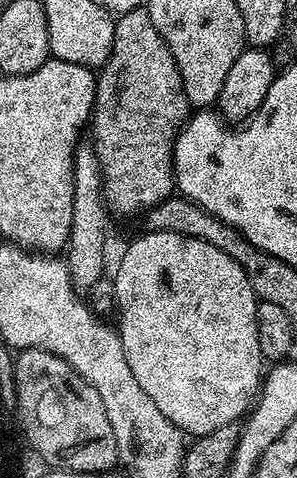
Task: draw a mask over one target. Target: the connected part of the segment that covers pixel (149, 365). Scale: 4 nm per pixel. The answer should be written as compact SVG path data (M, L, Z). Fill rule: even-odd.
M144 231L123 252L119 265L113 275L113 304L119 308L119 324L117 331L121 342L125 346L125 358L129 362L129 370L133 370L133 378L141 385L141 390L153 398L157 410L173 422L180 432L191 438L198 438L205 434L213 434L220 426L235 424L246 417L249 409L254 405L265 375L265 361L261 354L261 346L257 346L257 297L253 286L249 286L249 278L245 270L229 254L217 250L217 246L209 246L209 242L201 242L197 238L189 238L172 232Z

